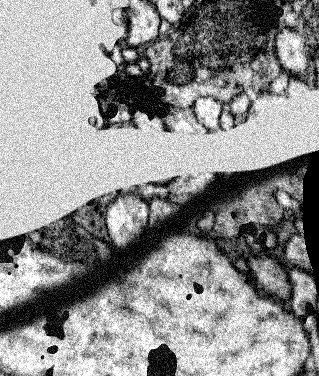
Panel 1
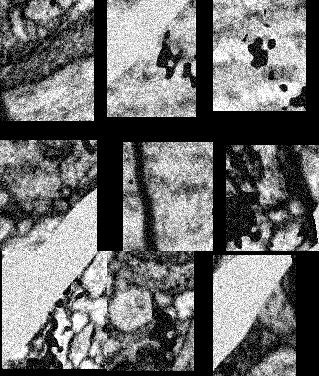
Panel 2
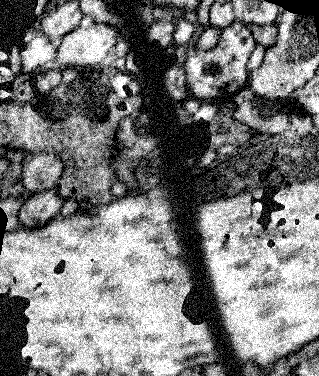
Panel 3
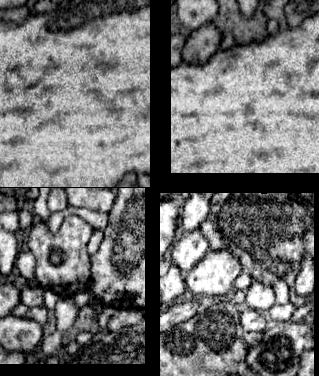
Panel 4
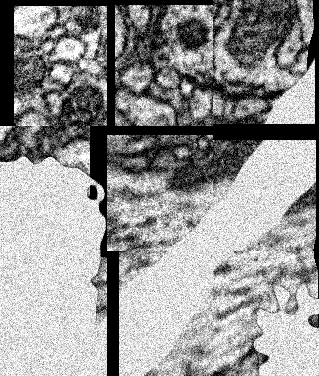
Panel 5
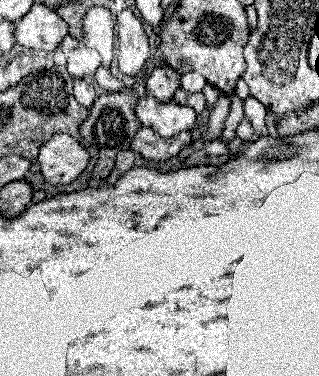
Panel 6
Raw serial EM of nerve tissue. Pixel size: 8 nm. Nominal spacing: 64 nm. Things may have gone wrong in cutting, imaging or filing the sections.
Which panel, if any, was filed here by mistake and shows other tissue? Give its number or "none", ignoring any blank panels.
none

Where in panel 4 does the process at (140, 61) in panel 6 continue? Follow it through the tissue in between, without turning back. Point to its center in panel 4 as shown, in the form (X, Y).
(306, 281)

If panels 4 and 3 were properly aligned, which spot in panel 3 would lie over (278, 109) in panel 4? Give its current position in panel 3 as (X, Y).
(116, 273)

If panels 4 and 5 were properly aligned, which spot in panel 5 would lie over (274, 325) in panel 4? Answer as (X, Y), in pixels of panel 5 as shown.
(81, 79)

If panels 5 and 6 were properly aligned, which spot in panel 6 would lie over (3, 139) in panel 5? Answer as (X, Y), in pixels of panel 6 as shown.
(68, 178)

